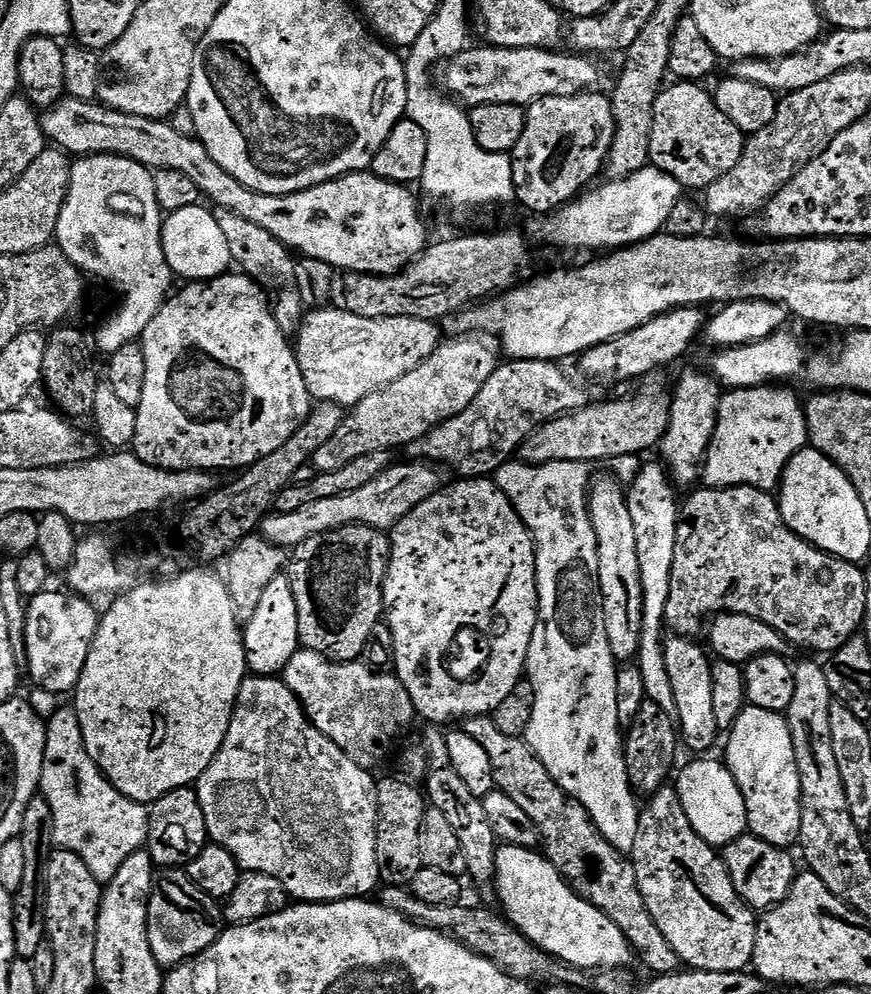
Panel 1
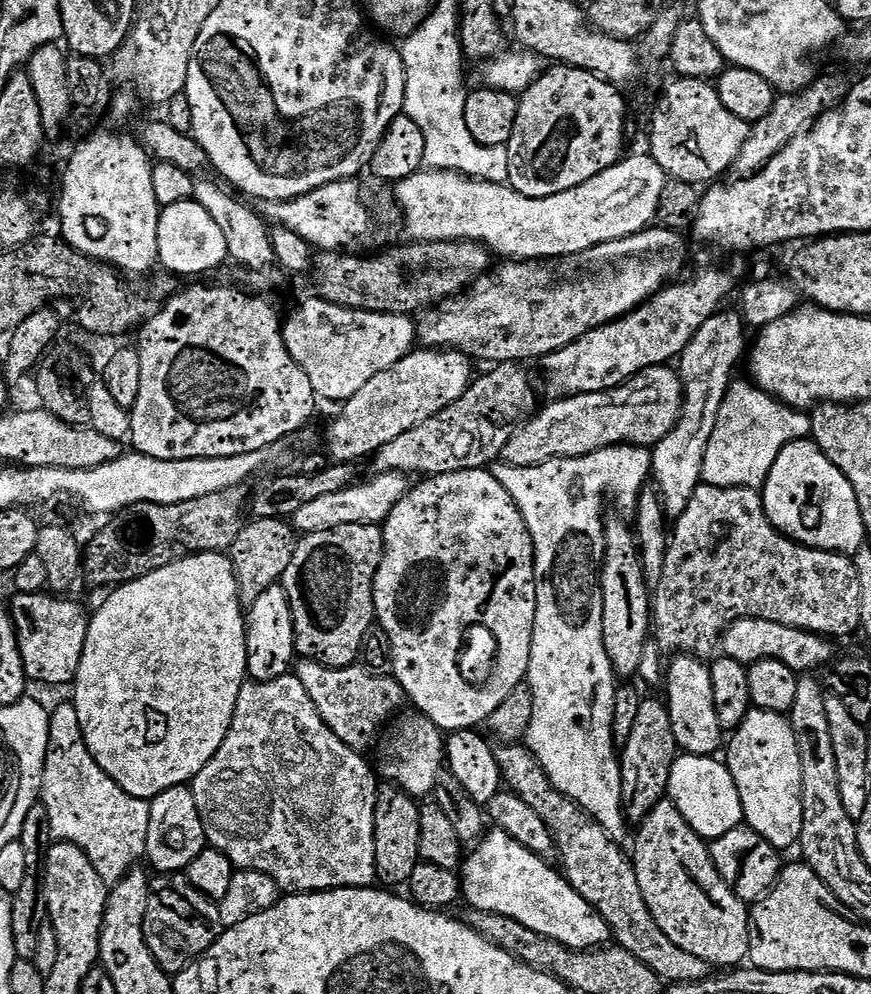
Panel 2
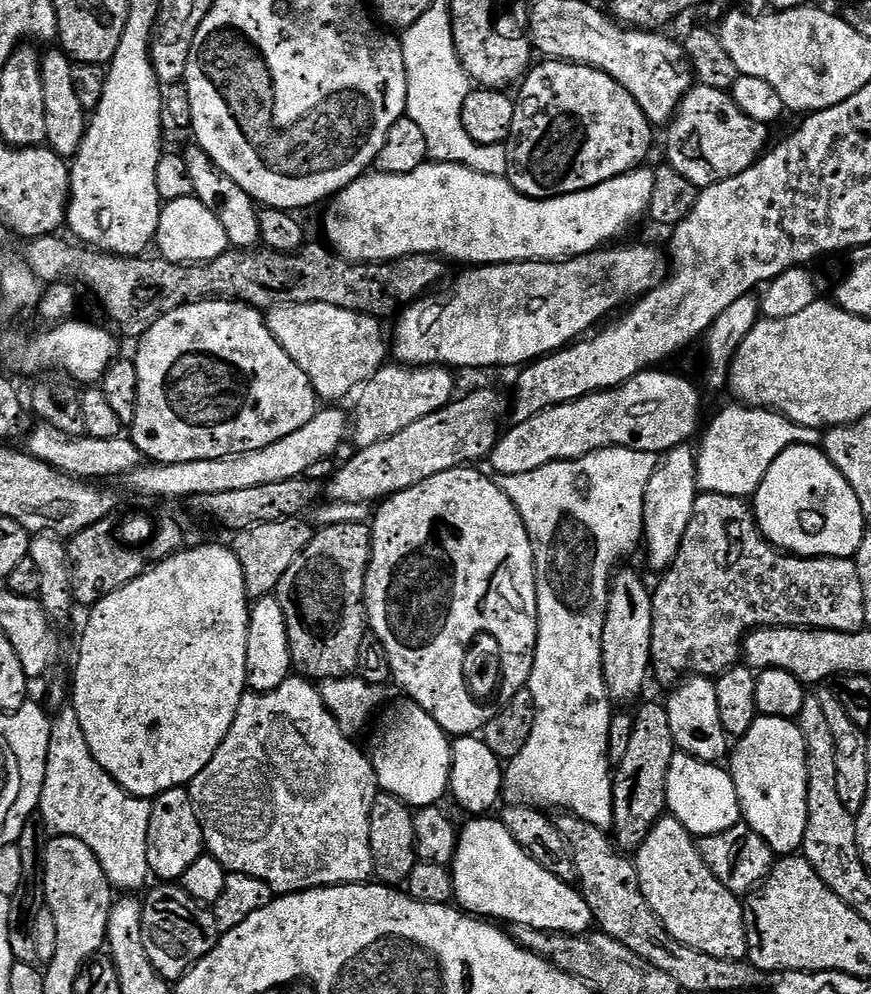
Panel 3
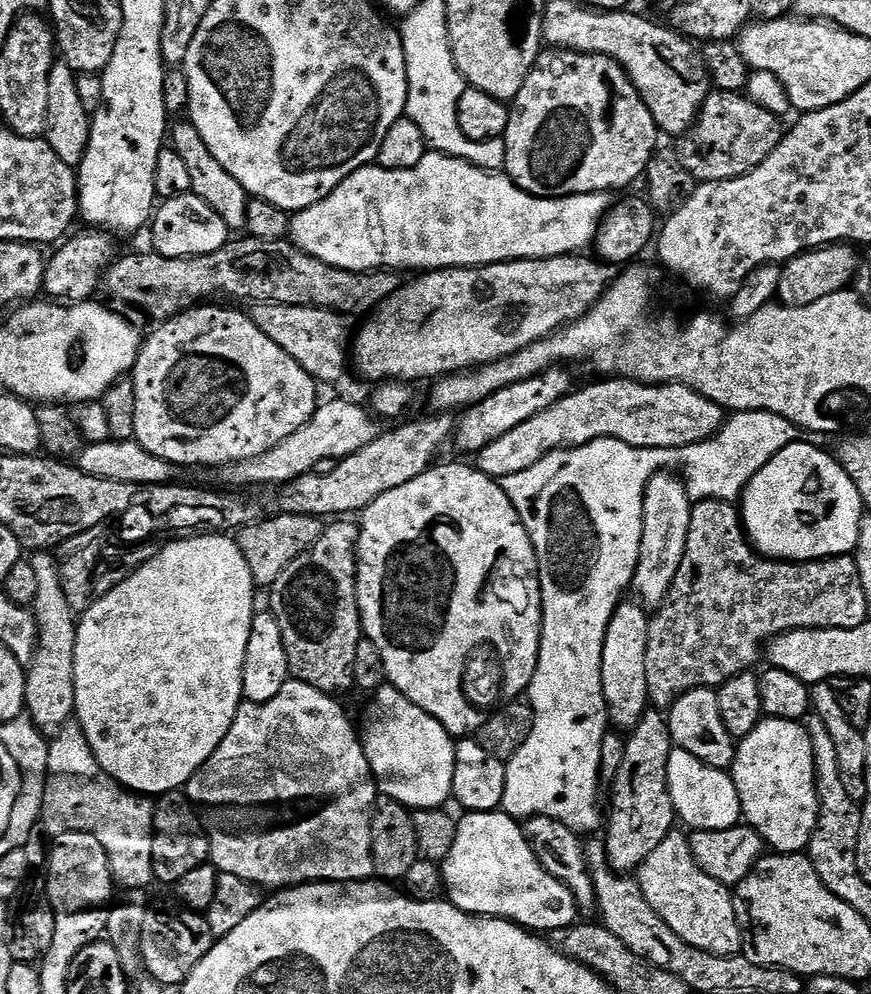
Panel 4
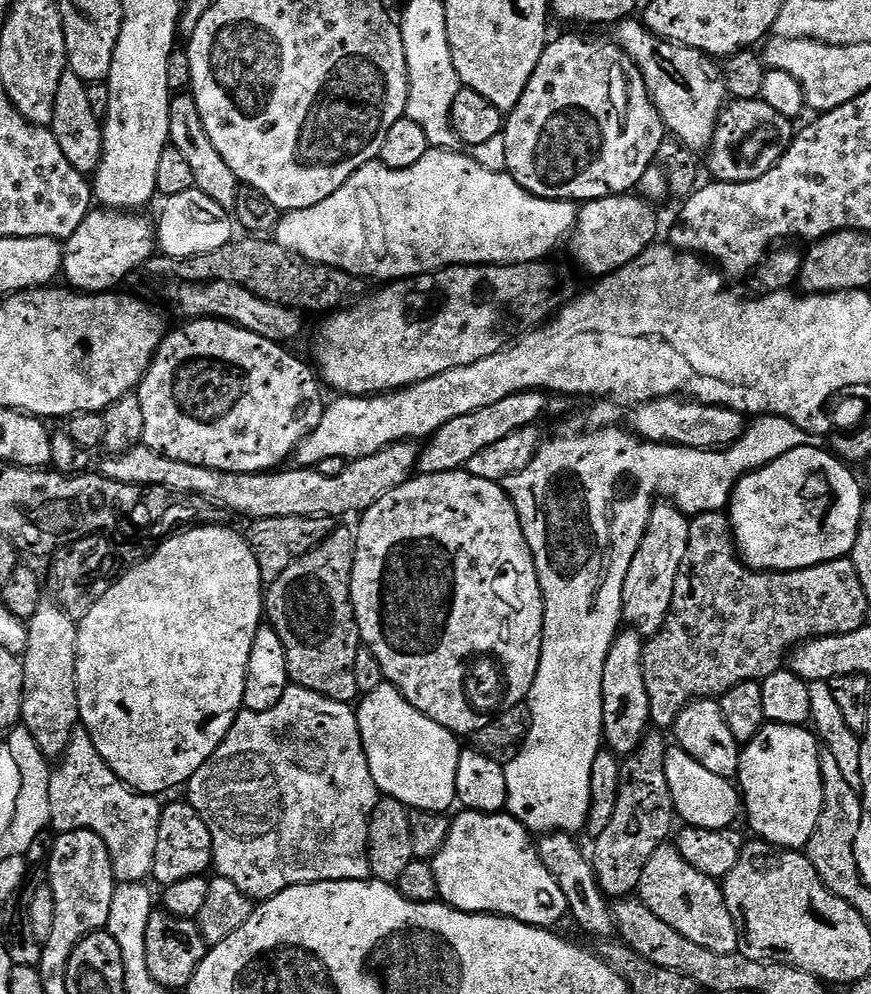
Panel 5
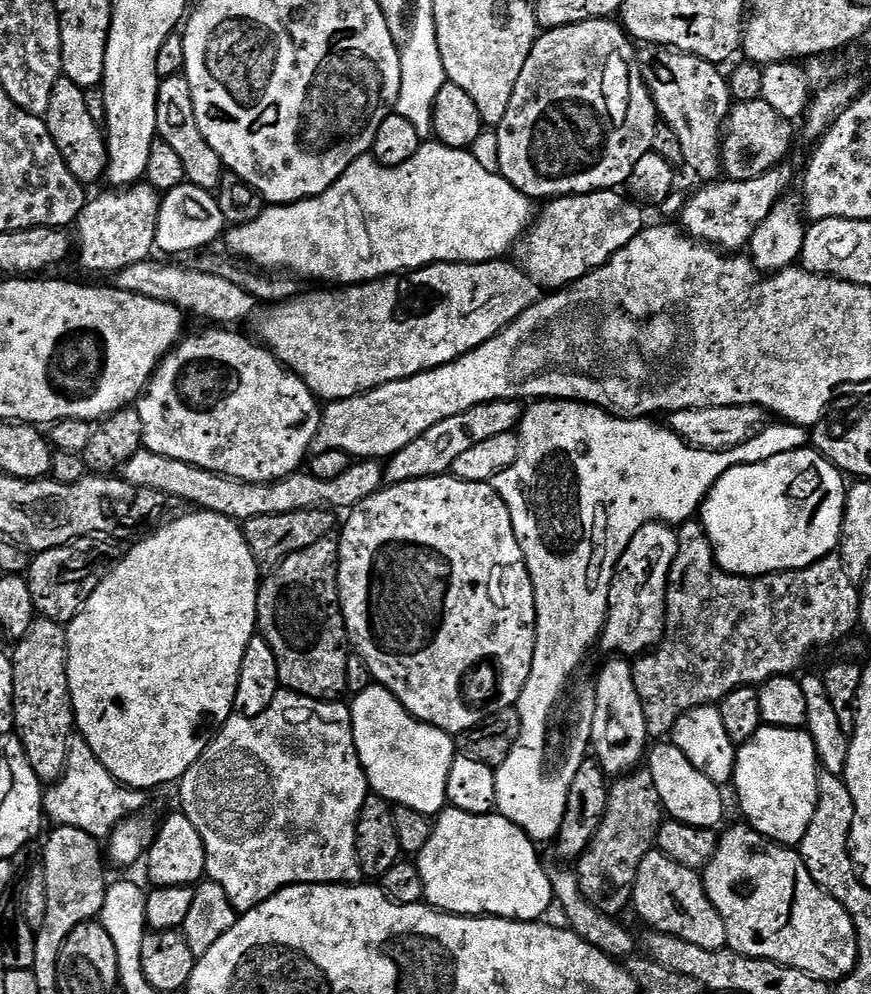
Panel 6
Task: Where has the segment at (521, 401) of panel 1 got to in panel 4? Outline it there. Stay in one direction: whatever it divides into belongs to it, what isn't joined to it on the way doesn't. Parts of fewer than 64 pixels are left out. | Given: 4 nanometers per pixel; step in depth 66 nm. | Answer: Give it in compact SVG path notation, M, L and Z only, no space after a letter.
M432 414L429 420L414 420L410 424L400 424L397 423L395 426L397 428L392 428L389 432L381 431L374 438L374 442L370 442L366 446L362 446L362 450L358 450L354 454L350 454L346 459L339 461L335 469L331 471L330 474L316 474L312 471L306 473L304 476L300 476L297 480L291 480L288 484L283 485L279 489L280 492L280 508L281 513L289 512L290 514L302 514L303 516L318 516L321 518L348 518L351 512L356 512L355 514L363 513L364 509L370 506L370 502L374 502L374 498L382 498L382 494L386 494L386 490L395 490L398 486L406 486L406 482L414 482L414 478L421 476L427 468L433 467L437 463L438 457L436 455L440 452L440 447L444 443L451 441L454 436L454 420L451 415L448 414Z

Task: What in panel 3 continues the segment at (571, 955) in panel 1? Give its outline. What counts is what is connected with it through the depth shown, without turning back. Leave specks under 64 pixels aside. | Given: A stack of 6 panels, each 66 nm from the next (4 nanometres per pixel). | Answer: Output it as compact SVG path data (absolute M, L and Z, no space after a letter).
M472 818L469 819L469 824L465 828L461 827L458 832L458 839L456 841L456 853L450 865L452 873L452 881L454 882L454 900L463 911L477 917L477 918L491 918L496 922L504 922L500 920L508 920L509 925L525 924L526 926L534 926L538 930L546 930L547 932L566 932L570 936L578 936L587 933L593 927L594 921L592 918L592 911L587 902L584 901L583 896L569 881L560 880L554 874L550 874L550 870L546 870L540 863L532 857L526 849L518 842L514 842L514 838L510 838L510 830L506 830L503 819L496 818L496 820L488 820L492 818Z

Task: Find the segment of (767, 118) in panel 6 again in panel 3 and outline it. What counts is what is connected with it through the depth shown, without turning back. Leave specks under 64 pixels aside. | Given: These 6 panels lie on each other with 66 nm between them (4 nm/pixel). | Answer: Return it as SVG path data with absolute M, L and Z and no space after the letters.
M700 84L692 87L682 98L680 107L676 109L674 119L667 125L668 159L666 164L678 174L689 180L699 190L715 184L717 180L725 180L731 176L742 174L760 159L765 151L764 143L768 140L769 129L759 124L754 118L742 114L728 92L714 90L710 86Z

